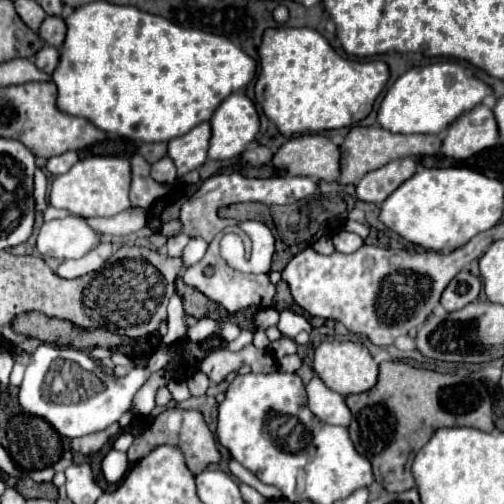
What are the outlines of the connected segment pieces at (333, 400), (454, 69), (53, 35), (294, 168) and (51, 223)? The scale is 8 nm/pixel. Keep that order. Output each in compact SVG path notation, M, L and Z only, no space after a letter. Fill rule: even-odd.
M318 376L310 380L306 386L310 410L326 424L332 426L348 426L352 422L352 414L344 402L344 396L330 390Z
M436 62L412 68L388 88L378 110L378 124L382 128L388 128L390 132L400 134L440 134L456 118L482 104L482 100L490 94L492 86L488 86L476 76L468 76L466 68L456 62Z
M46 16L44 24L40 26L40 38L46 44L60 46L66 38L66 20L62 16Z
M304 134L280 146L272 164L294 176L332 182L340 176L340 148L322 134Z
M66 216L62 220L48 220L38 232L36 246L40 254L68 260L82 258L98 242L102 234L92 230L82 216Z

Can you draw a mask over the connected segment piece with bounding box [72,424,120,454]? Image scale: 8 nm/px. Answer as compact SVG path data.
M112 424L112 426L108 426L108 428L102 430L102 432L94 432L94 434L82 436L82 438L74 438L74 440L72 440L72 450L74 450L74 452L80 452L80 454L94 454L94 452L98 452L112 436L116 436L118 432L120 432L120 424Z

